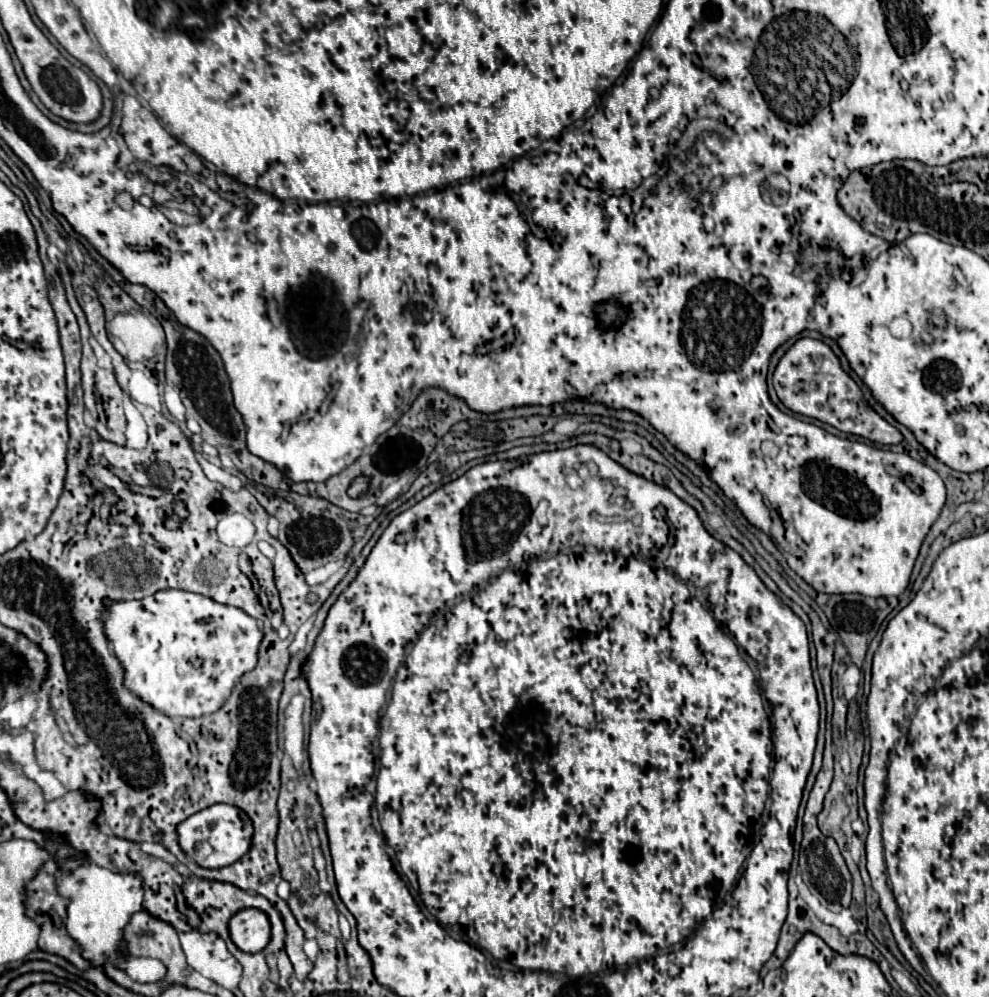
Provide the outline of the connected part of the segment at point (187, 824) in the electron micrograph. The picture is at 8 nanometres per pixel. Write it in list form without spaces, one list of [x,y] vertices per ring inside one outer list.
[[[214,804],[206,810],[192,814],[178,826],[180,848],[196,864],[204,868],[222,868],[240,860],[244,854],[248,854],[252,846],[252,834],[254,834],[254,828],[252,828],[250,818],[242,810],[230,804]]]

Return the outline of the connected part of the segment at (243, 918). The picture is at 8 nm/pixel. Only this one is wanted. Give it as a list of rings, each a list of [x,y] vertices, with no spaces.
[[[246,908],[230,920],[230,936],[244,952],[260,952],[270,942],[270,920],[258,908]]]

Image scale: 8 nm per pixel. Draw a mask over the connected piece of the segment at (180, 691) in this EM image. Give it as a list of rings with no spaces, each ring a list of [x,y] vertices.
[[[160,590],[142,600],[110,602],[104,618],[104,630],[110,644],[126,670],[126,686],[170,718],[196,718],[216,712],[230,696],[236,680],[254,670],[258,662],[258,648],[264,638],[258,620],[236,606],[218,604],[202,594],[184,590]]]

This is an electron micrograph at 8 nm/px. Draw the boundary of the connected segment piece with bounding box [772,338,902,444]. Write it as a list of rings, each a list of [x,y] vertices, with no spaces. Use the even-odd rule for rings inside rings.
[[[800,338],[792,348],[780,358],[774,376],[774,390],[780,402],[796,414],[816,418],[824,424],[834,426],[844,434],[854,434],[876,444],[900,444],[902,434],[880,418],[868,404],[862,402],[862,392],[856,382],[842,370],[836,354],[820,340]]]

